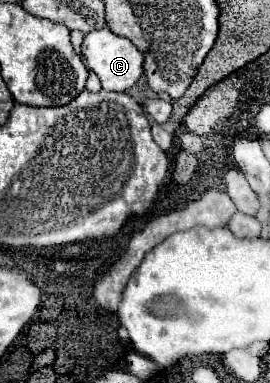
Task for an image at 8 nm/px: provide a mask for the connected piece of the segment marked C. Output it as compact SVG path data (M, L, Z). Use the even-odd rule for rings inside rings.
M102 27L98 31L90 31L88 35L84 35L82 59L86 61L88 69L98 75L98 79L102 83L102 89L118 91L118 93L130 89L140 79L142 63L144 63L142 53L128 39L124 39L120 35L114 35L108 27Z

